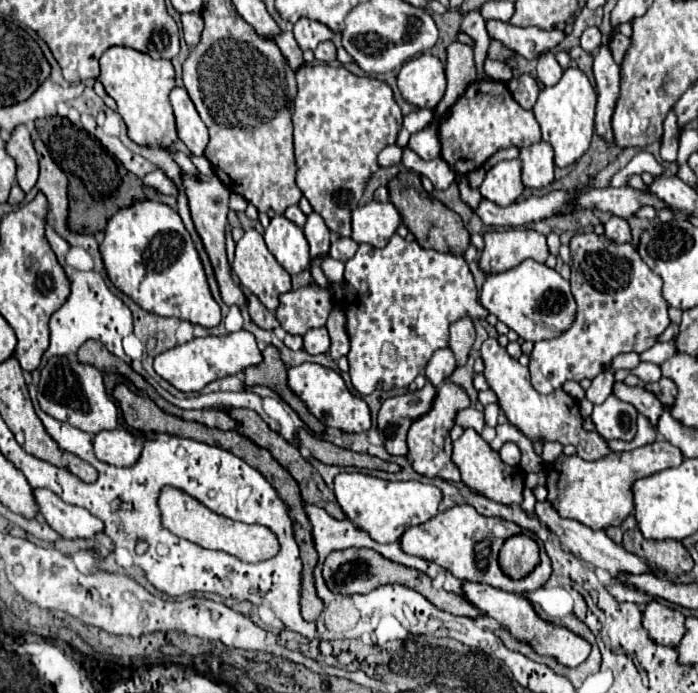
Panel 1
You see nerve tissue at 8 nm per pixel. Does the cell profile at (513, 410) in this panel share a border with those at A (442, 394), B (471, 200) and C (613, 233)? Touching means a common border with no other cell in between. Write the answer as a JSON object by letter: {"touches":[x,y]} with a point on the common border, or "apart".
{"A":"apart","B":"apart","C":"apart"}

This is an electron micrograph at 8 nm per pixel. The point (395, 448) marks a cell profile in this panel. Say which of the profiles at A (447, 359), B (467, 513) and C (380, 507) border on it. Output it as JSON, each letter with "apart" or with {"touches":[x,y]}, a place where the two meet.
{"A":{"touches":[432,384]},"B":"apart","C":"apart"}

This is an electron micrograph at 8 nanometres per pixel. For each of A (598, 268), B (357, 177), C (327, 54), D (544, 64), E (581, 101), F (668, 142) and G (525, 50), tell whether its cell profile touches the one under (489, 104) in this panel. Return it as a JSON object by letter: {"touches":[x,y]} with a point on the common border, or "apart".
{"A":"apart","B":"apart","C":"apart","D":"apart","E":{"touches":[538,123]},"F":"apart","G":"apart"}

